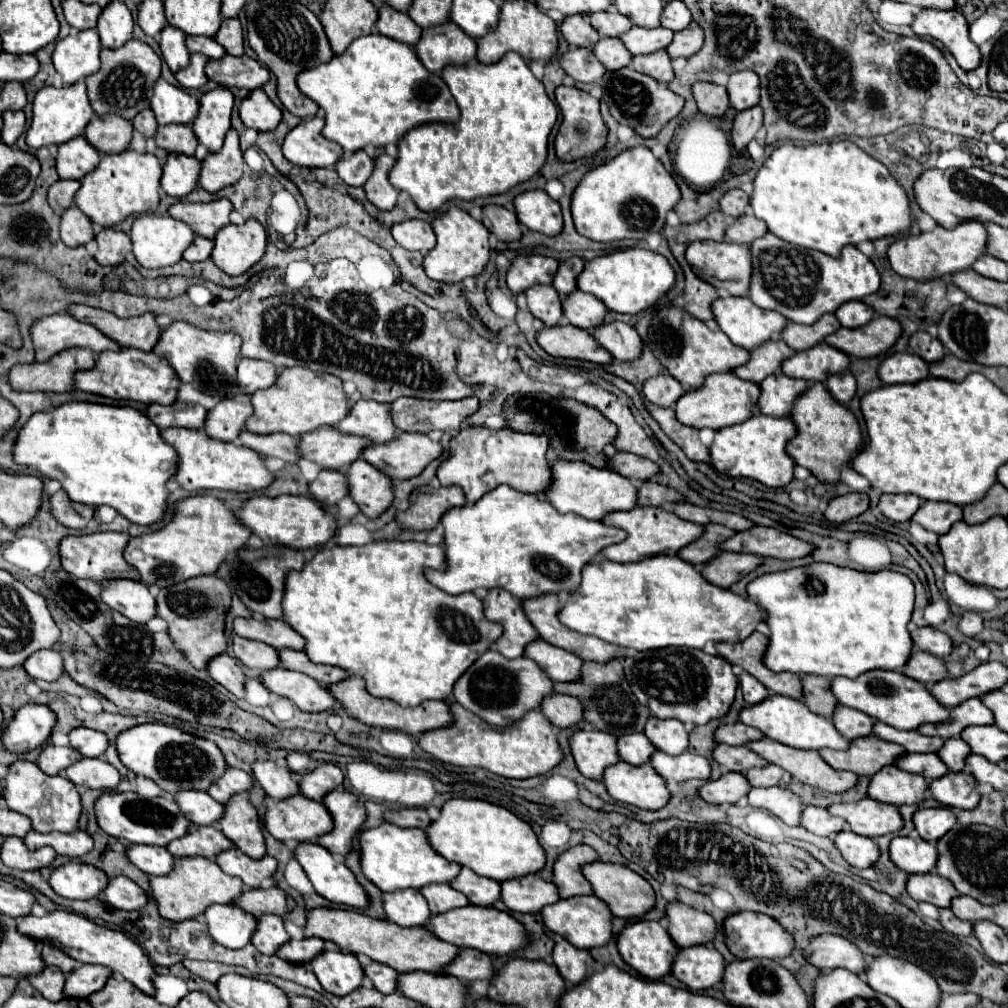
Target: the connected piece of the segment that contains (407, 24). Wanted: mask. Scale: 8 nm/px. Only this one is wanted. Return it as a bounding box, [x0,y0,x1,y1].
[378,6,422,46]

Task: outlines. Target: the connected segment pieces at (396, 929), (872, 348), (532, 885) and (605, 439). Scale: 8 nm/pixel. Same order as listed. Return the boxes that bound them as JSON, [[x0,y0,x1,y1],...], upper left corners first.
[[304,908,460,974],[824,316,902,358],[502,876,560,912],[502,394,616,466]]

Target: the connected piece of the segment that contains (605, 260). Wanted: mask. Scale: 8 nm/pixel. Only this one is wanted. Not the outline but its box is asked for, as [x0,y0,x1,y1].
[576,248,676,314]

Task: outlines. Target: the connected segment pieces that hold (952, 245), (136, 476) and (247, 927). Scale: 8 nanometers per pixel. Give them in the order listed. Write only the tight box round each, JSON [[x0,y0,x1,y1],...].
[[888,220,988,280],[12,400,176,526],[204,904,256,948]]

